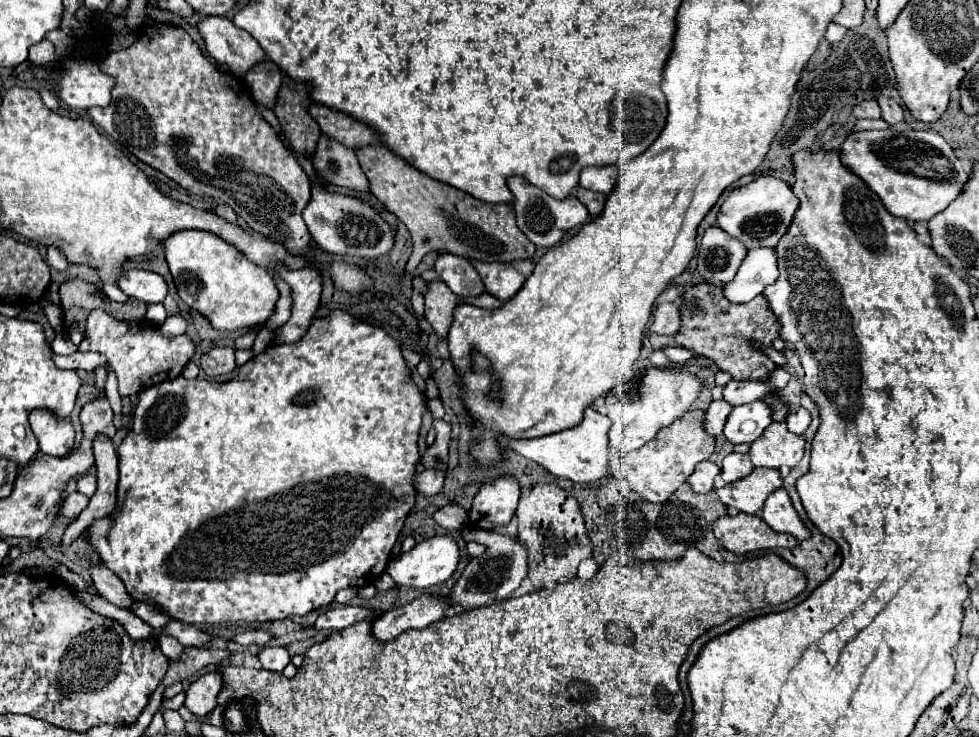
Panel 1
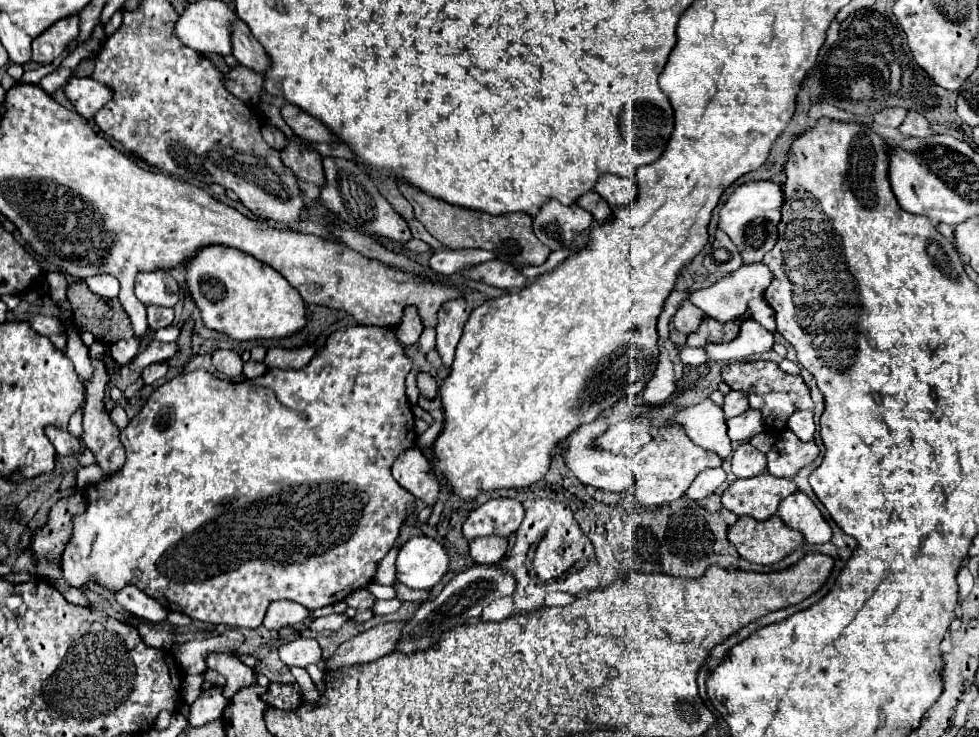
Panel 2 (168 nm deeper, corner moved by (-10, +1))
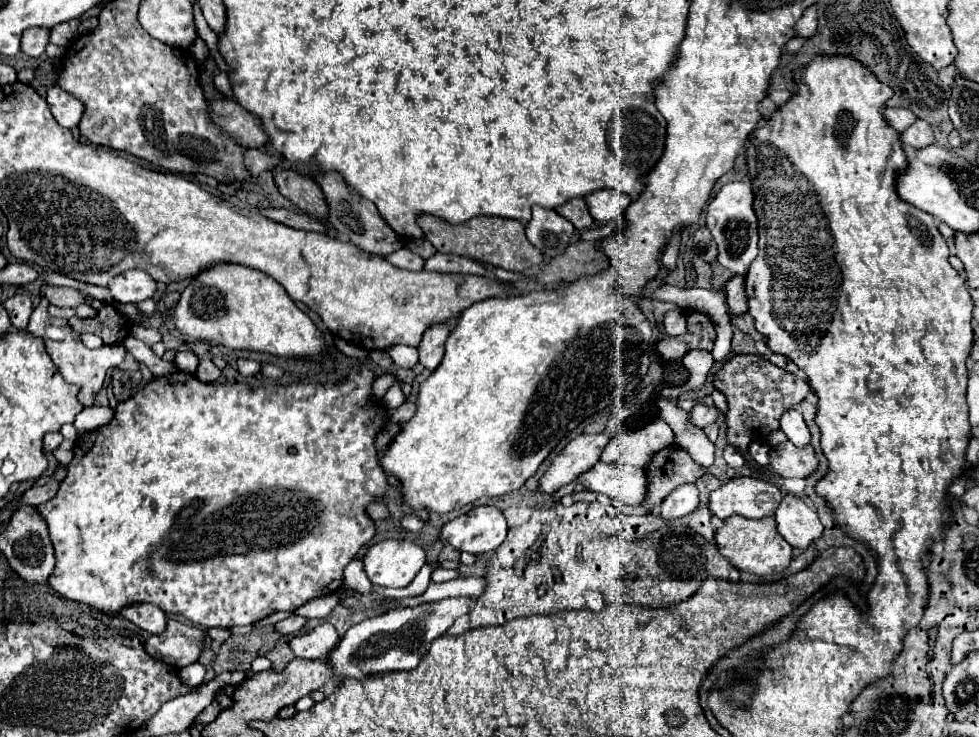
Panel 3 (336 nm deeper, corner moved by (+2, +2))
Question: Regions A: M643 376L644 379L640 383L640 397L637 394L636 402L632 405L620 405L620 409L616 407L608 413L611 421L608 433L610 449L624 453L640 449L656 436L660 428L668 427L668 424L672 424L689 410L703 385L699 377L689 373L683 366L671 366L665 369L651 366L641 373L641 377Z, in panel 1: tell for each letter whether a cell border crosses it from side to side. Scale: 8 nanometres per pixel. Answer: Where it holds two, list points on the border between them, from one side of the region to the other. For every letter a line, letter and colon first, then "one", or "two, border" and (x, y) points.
A: one

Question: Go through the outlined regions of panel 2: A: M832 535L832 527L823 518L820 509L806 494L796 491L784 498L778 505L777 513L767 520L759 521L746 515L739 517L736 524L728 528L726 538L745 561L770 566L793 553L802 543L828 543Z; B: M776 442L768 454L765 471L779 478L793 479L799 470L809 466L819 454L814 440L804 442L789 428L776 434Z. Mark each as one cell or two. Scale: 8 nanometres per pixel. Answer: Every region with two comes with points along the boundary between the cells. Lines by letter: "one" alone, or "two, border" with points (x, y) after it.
A: two, border (776, 513), (789, 528), (796, 529), (802, 535), (805, 542)
B: one

